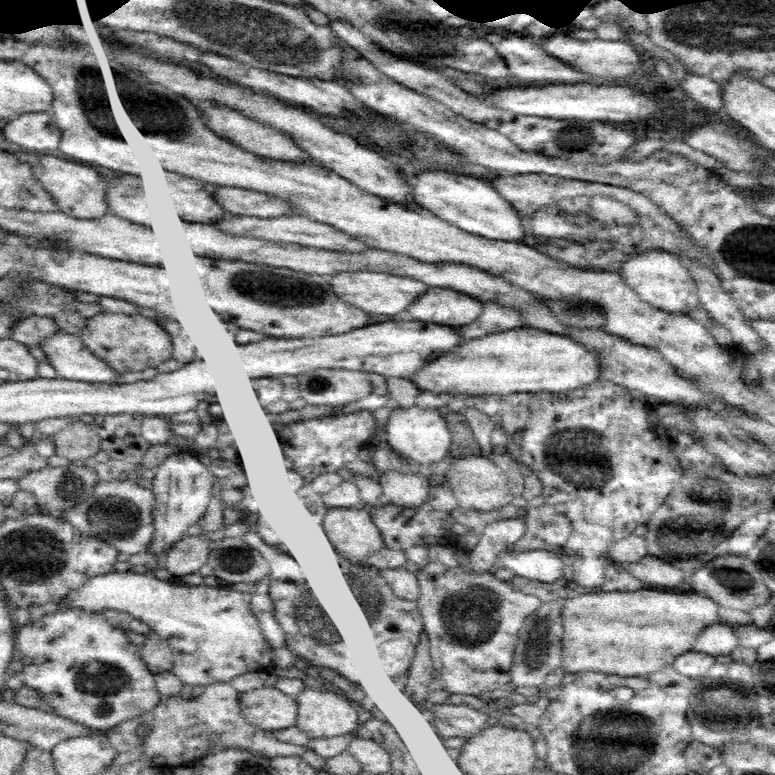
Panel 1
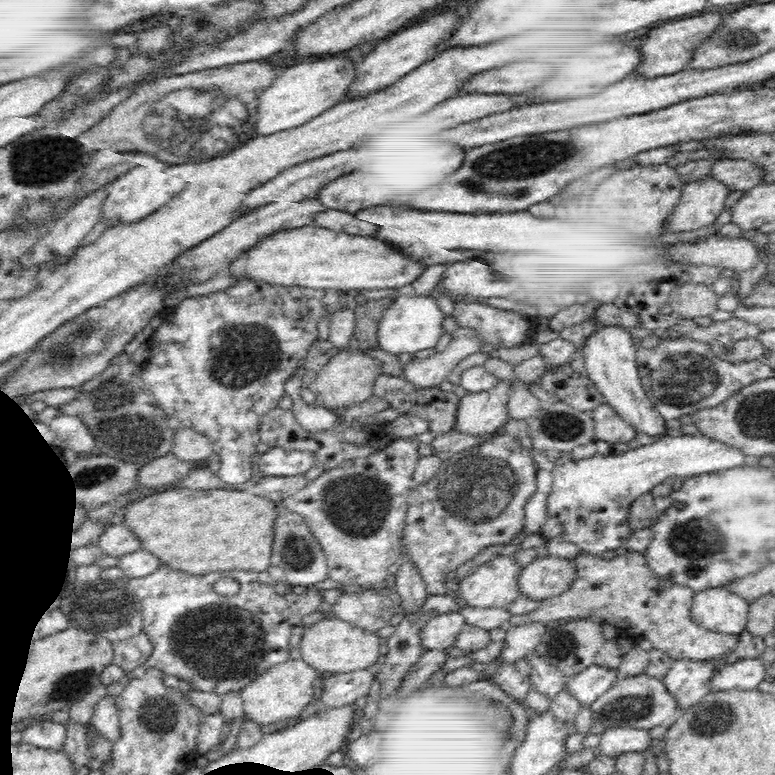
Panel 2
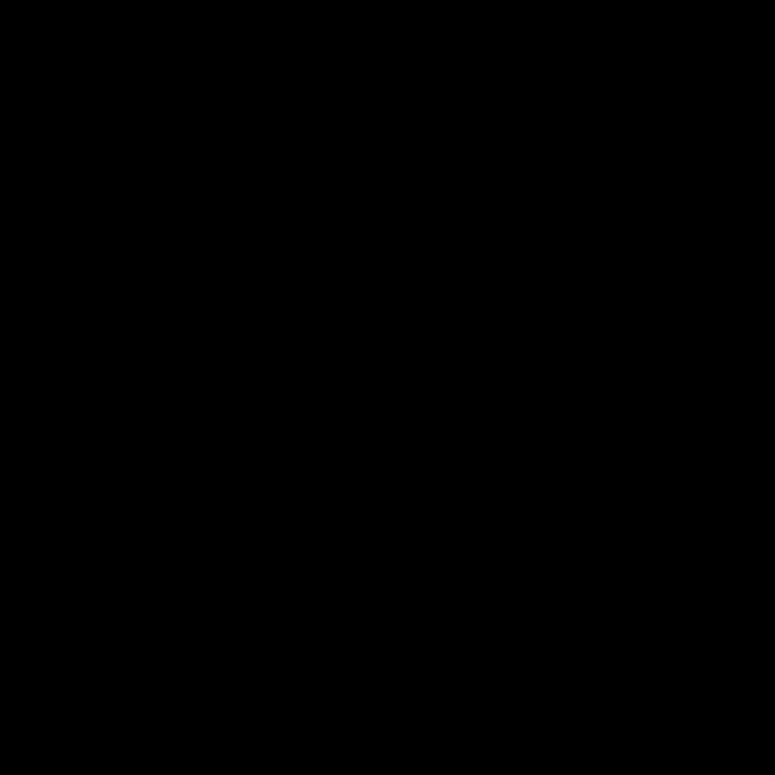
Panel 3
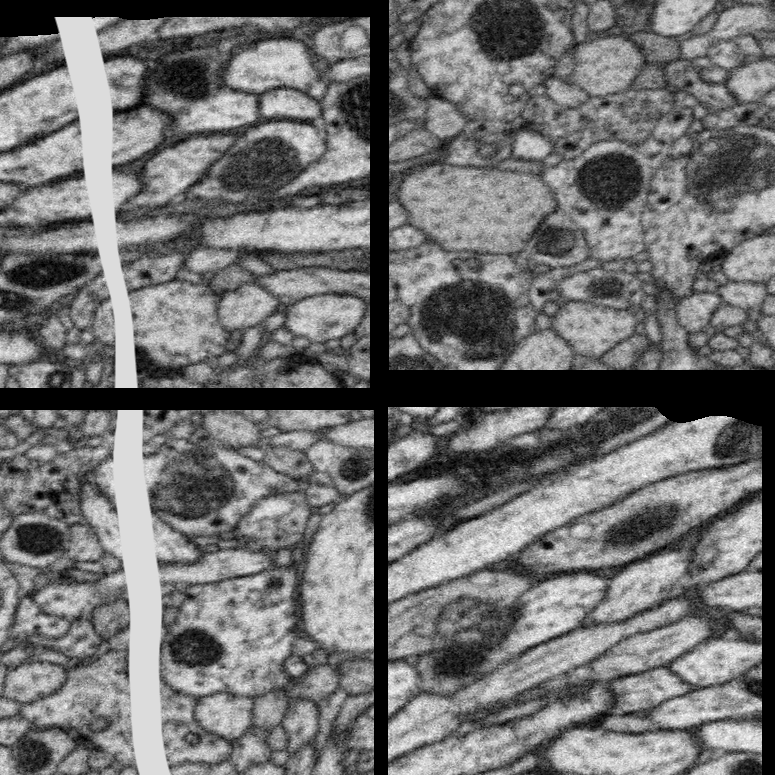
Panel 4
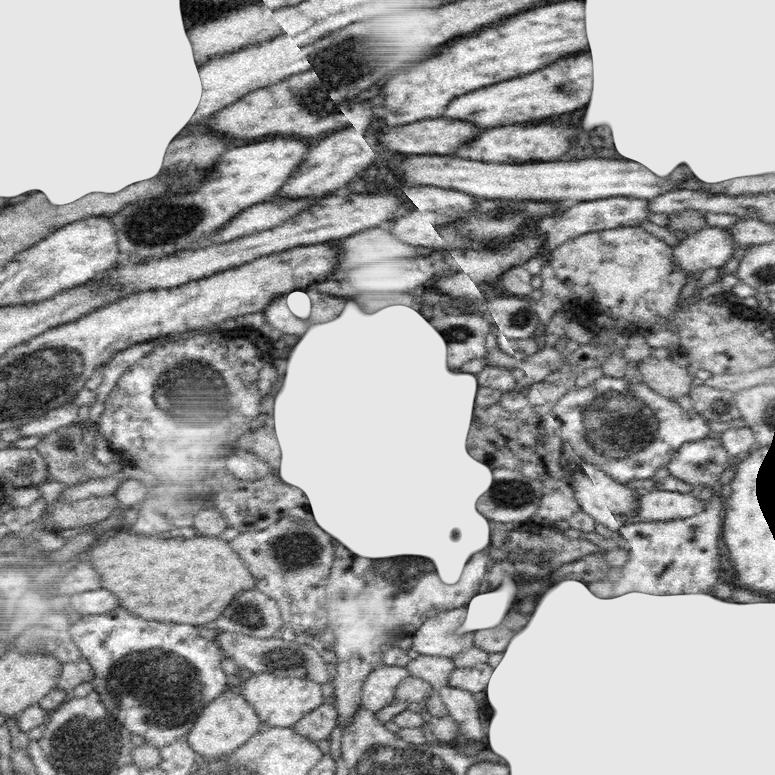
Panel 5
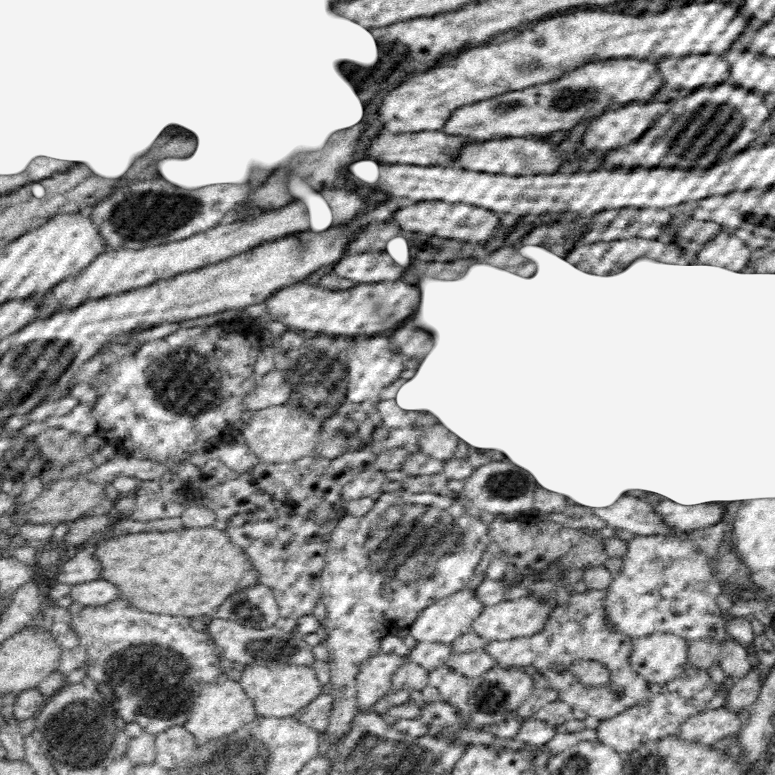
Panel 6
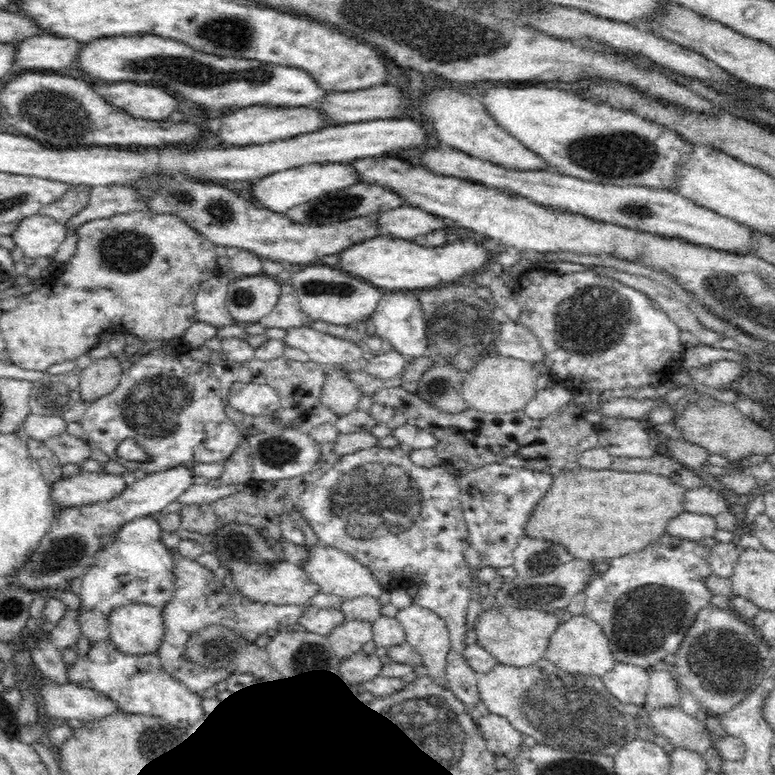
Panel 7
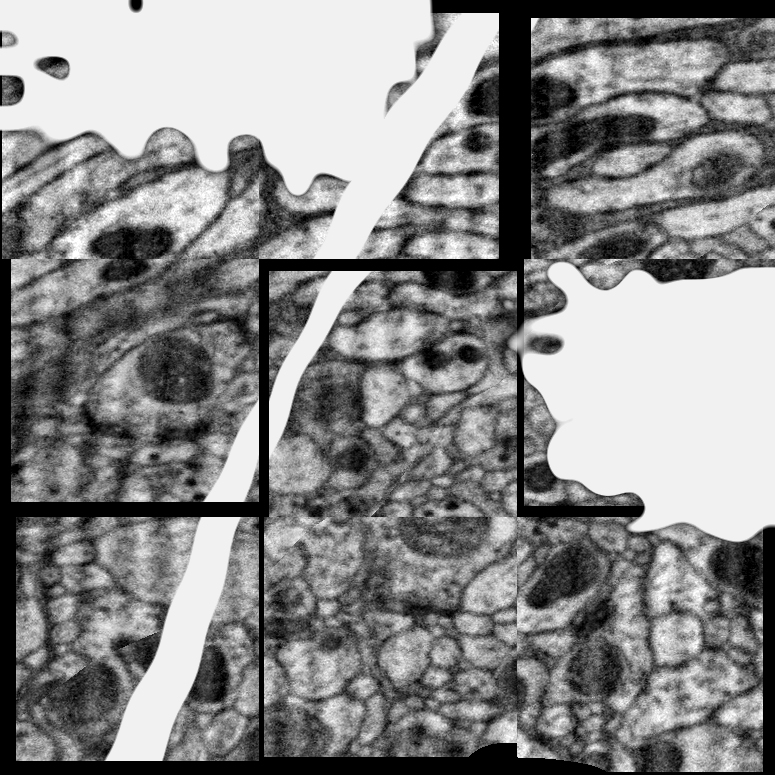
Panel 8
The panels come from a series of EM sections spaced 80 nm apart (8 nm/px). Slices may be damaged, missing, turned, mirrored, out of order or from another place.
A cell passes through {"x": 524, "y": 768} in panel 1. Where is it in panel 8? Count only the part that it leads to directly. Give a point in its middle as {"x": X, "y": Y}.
{"x": 317, "y": 669}

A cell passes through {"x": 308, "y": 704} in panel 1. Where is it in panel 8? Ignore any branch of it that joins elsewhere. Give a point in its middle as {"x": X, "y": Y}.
{"x": 497, "y": 587}

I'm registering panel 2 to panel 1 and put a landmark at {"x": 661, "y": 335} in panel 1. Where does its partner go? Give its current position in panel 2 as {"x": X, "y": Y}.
{"x": 153, "y": 234}

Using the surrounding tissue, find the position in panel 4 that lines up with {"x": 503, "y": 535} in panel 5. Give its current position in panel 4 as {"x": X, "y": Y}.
{"x": 34, "y": 583}

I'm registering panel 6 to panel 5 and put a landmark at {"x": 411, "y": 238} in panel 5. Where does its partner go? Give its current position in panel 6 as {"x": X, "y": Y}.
{"x": 404, "y": 228}

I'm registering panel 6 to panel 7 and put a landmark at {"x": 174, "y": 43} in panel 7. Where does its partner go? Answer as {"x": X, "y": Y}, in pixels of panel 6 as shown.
{"x": 579, "y": 71}

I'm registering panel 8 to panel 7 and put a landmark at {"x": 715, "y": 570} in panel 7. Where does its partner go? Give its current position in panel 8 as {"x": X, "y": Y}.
{"x": 59, "y": 622}

